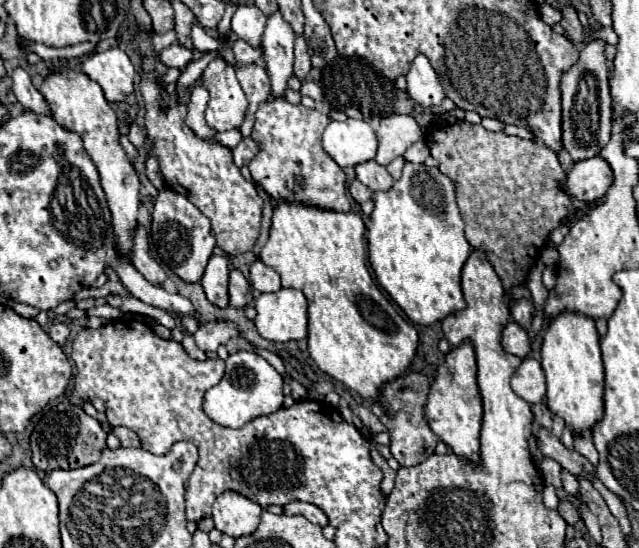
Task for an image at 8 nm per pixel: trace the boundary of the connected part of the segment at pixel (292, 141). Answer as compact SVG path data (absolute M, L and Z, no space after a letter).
M288 101L262 103L252 129L252 139L260 143L258 155L248 165L252 179L276 201L302 203L328 211L352 211L346 173L322 149L322 133L328 123L328 115L316 109L306 109L304 105L292 105Z

